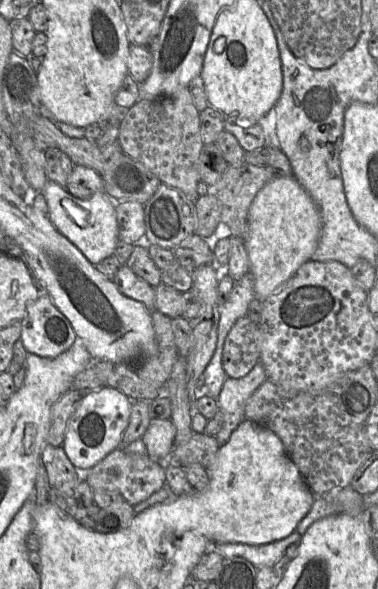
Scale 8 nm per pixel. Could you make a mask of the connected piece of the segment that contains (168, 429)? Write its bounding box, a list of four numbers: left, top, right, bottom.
[139,419,176,461]

